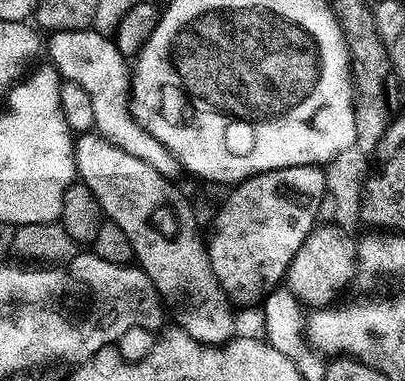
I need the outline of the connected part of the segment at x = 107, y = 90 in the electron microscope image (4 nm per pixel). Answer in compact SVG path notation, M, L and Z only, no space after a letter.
M94 28L87 30L57 30L46 38L47 61L60 73L65 82L81 86L90 95L94 107L95 133L101 134L118 148L146 160L158 172L166 175L177 169L178 163L161 142L155 142L130 111L130 66L118 52L115 41L109 35L100 34Z

